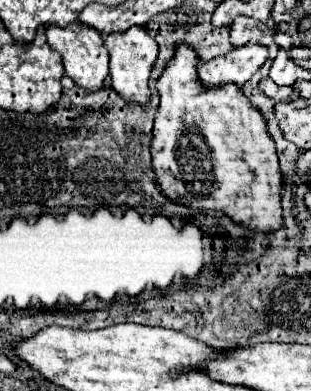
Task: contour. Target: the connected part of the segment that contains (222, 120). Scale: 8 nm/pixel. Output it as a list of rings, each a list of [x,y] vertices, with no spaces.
[[[177,46],[175,58],[167,62],[157,80],[161,104],[155,114],[151,156],[161,190],[179,204],[187,204],[203,212],[221,210],[235,222],[253,230],[277,230],[283,224],[281,170],[275,142],[267,134],[265,116],[259,114],[255,106],[251,106],[251,100],[243,94],[243,90],[239,90],[239,86],[199,86],[197,66],[199,58],[195,58],[195,50],[191,50],[191,46]]]

